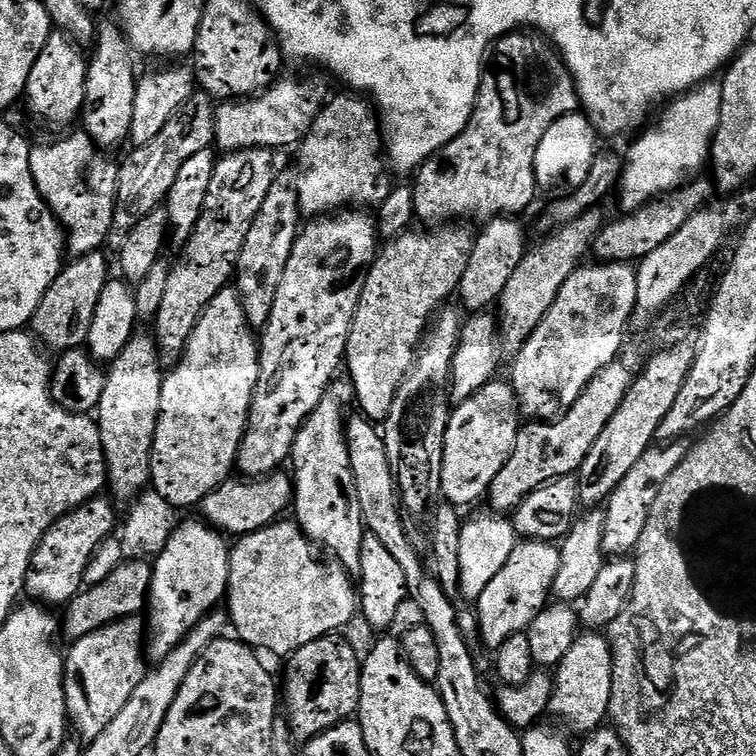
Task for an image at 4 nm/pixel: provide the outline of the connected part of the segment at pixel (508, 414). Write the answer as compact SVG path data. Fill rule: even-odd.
M493 382L478 390L468 400L459 401L451 409L444 435L440 490L449 505L483 501L488 488L516 448L516 435L522 427L518 405L511 383ZM520 419L520 420L519 420ZM448 499L448 500L447 500Z

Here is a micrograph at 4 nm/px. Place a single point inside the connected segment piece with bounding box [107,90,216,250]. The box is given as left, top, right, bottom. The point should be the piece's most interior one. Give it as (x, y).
(146, 176)

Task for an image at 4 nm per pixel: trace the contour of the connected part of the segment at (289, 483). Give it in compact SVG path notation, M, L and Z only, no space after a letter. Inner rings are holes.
M277 470L259 478L229 478L223 480L199 504L203 519L216 531L232 538L250 535L277 523L284 511L289 511L294 500L294 480L287 471ZM232 535L232 536L231 536Z

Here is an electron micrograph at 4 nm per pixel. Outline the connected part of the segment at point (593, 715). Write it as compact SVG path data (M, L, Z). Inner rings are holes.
M580 634L577 635L574 646L566 650L566 658L556 665L552 681L552 697L548 707L556 716L561 716L576 732L591 734L608 720L608 706L610 704L610 690L612 689L612 647L608 645L607 635Z

